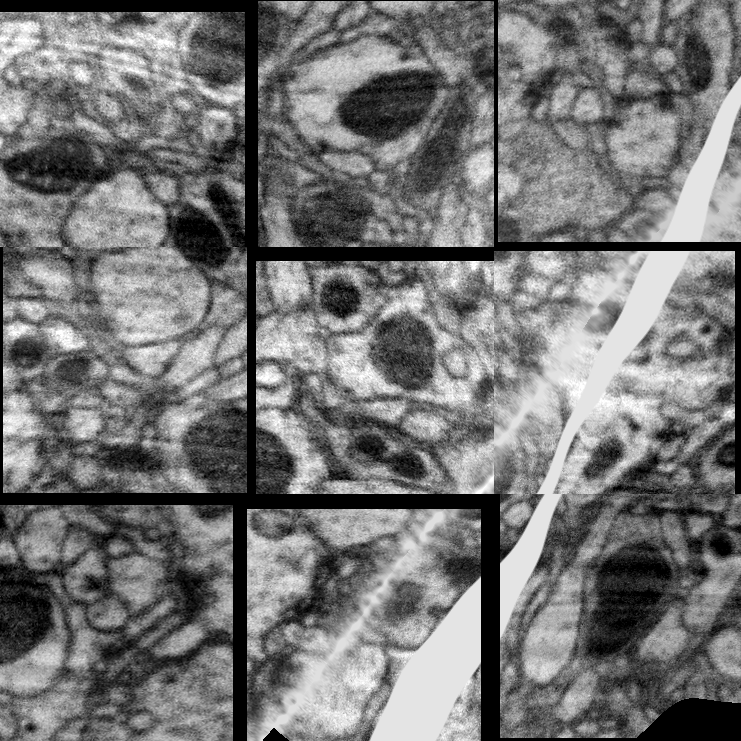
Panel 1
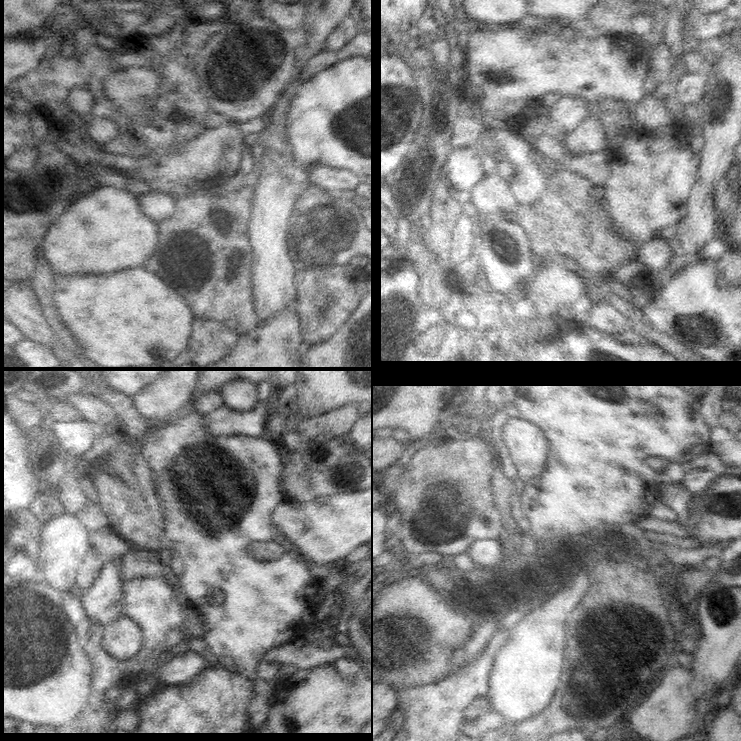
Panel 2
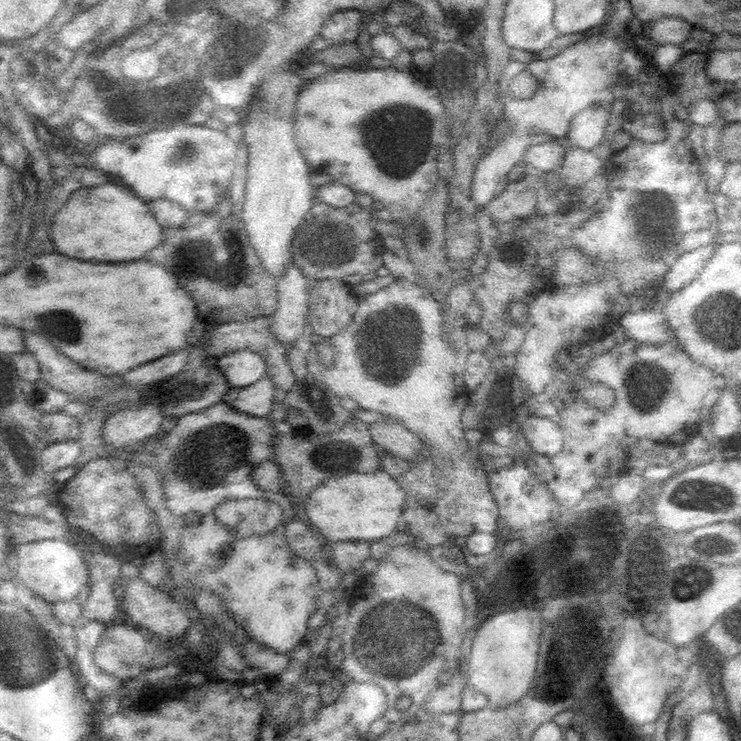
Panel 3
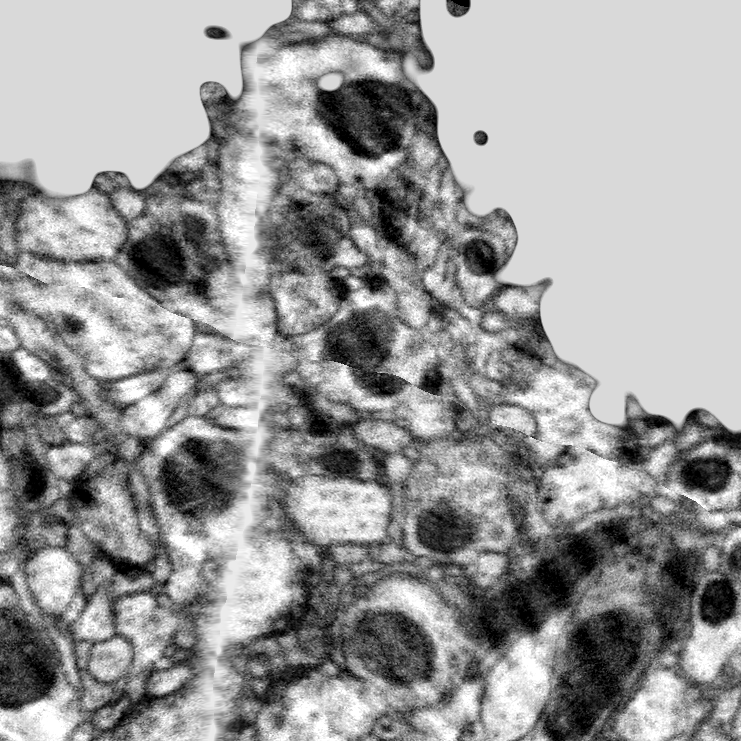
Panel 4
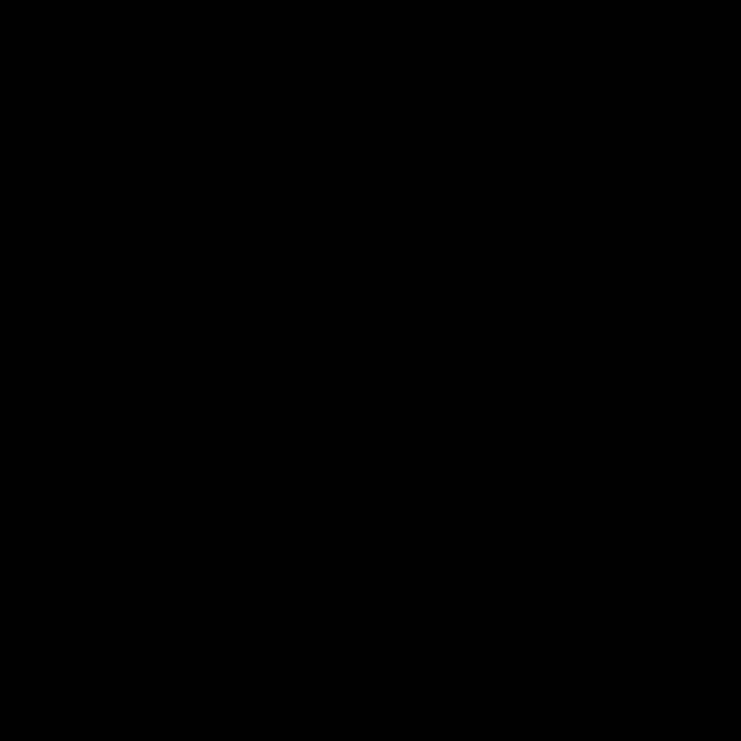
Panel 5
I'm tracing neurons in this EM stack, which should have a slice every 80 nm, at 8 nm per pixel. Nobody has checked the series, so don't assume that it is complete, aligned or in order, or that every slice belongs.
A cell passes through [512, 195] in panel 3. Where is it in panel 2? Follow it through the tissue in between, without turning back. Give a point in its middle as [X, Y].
[492, 197]

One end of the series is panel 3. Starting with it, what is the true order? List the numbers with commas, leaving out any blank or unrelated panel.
3, 4, 2, 1

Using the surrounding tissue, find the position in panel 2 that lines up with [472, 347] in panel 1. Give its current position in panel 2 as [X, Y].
[450, 328]

